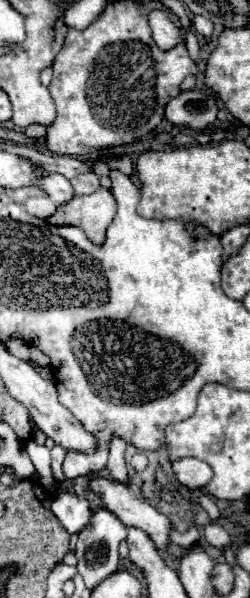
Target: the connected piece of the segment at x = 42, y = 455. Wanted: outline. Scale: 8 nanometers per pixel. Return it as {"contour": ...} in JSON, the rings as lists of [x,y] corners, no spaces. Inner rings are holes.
{"contour":[[[32,439],[26,441],[26,451],[36,467],[36,473],[40,477],[40,483],[44,487],[52,487],[54,479],[52,479],[52,471],[50,471],[50,449],[36,445]]]}

